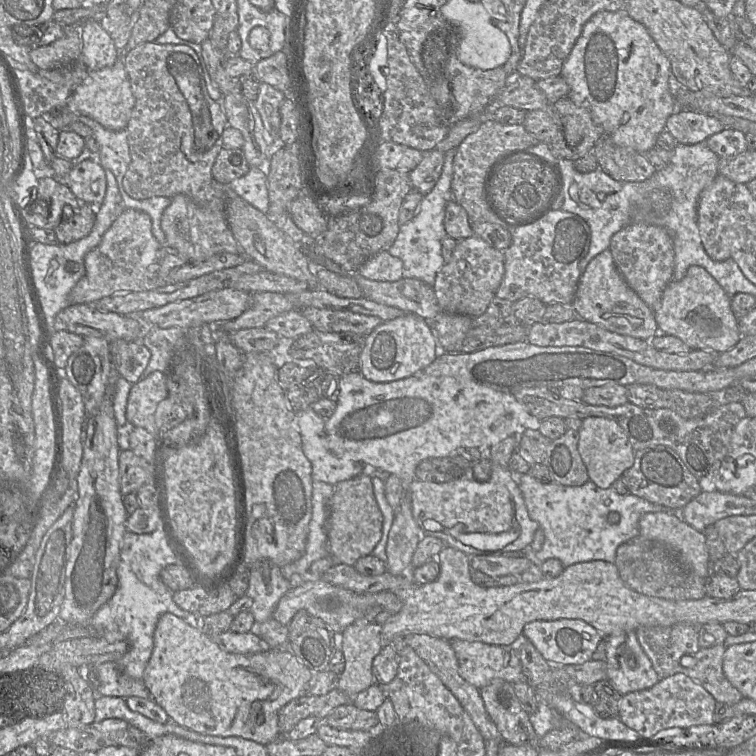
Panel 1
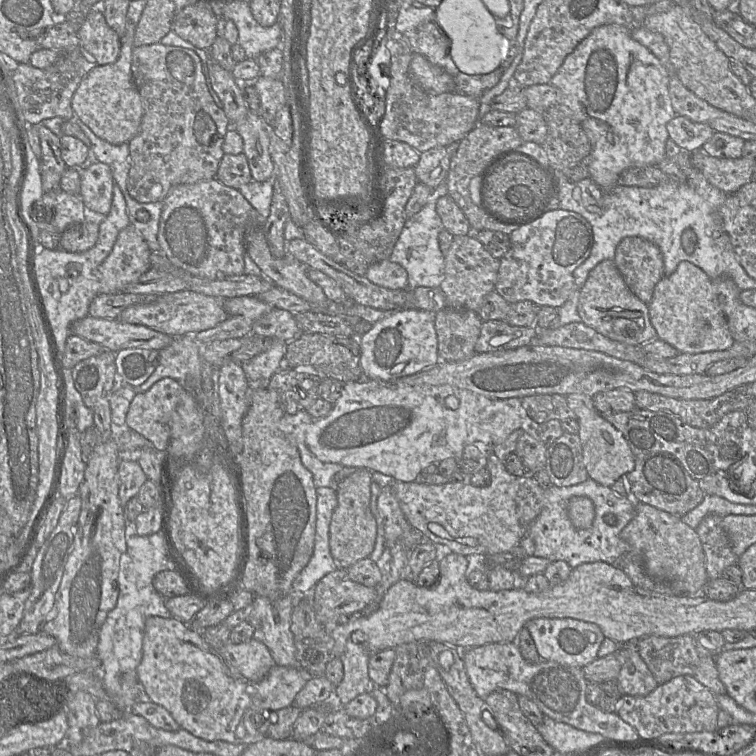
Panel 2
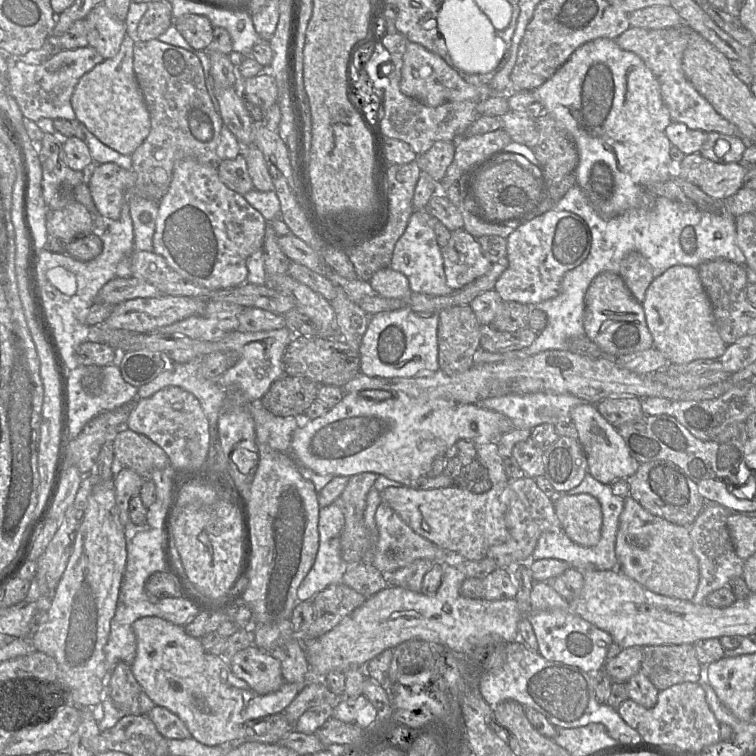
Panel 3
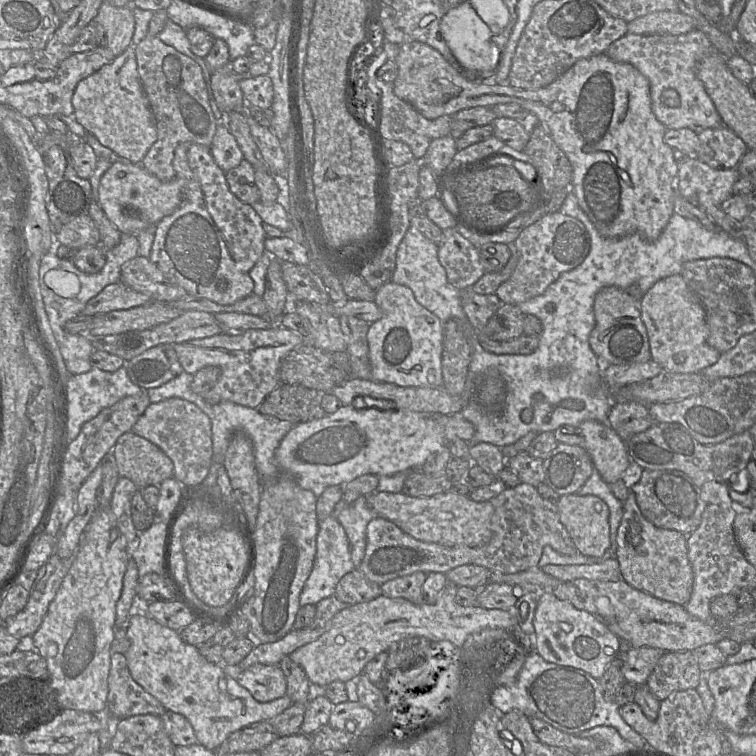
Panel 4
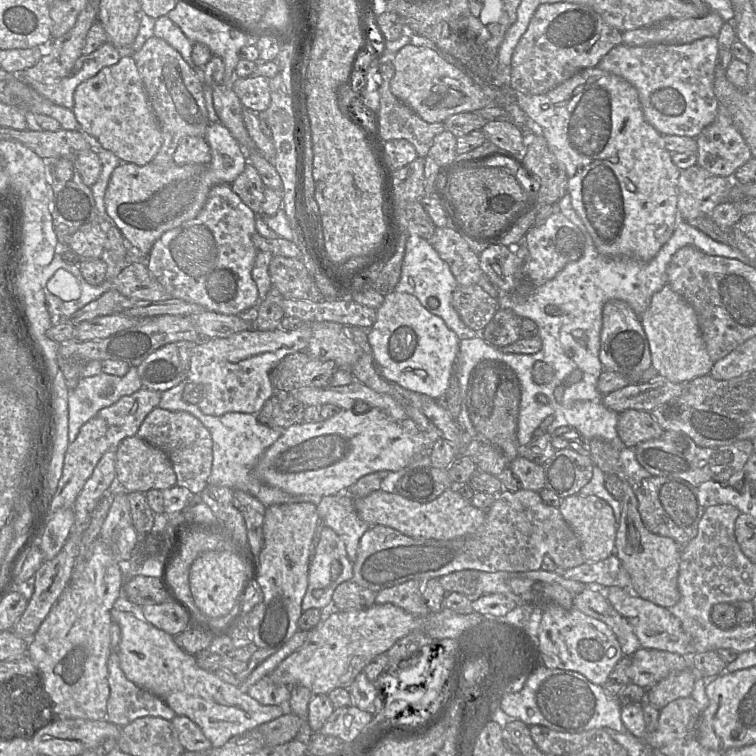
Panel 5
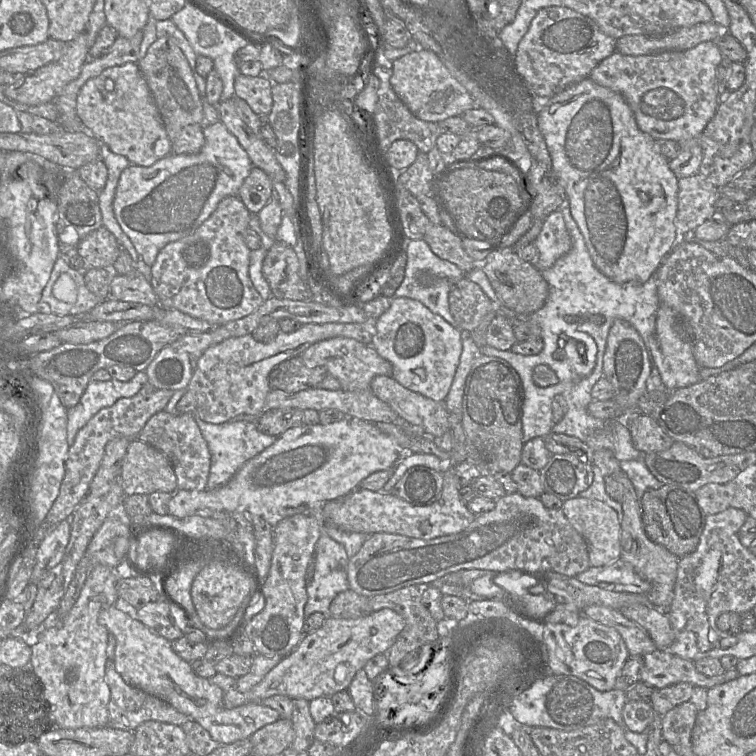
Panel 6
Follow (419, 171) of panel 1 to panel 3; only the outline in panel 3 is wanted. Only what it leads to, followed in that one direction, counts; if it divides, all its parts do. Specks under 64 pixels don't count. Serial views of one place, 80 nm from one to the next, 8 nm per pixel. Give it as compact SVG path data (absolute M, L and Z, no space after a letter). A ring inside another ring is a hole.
M438 141L415 160L420 171L426 172L435 182L440 182L452 163L455 154L454 141Z

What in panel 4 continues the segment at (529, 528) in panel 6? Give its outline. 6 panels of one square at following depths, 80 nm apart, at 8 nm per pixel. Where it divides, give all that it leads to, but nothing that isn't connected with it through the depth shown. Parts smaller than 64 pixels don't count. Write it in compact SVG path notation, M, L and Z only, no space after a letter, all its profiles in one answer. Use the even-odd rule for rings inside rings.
M496 479L496 495L490 501L494 507L491 519L491 538L487 543L478 547L450 547L437 543L423 542L408 535L391 521L375 515L368 523L366 529L366 550L358 569L369 581L382 585L389 580L415 572L440 572L446 574L450 570L466 564L484 566L492 573L516 573L537 566L543 548L547 545L563 555L572 556L578 553L577 547L559 519L557 506L541 497L536 487L521 482L517 486L509 488L501 486L499 480Z

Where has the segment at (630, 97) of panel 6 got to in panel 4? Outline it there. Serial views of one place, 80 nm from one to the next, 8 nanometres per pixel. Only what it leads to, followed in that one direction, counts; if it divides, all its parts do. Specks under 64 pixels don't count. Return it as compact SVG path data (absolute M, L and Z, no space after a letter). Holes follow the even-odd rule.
M696 29L681 35L627 33L614 41L605 53L616 62L633 65L648 79L652 111L667 129L689 128L699 134L724 124L696 76L698 63L711 51L713 47L708 37Z

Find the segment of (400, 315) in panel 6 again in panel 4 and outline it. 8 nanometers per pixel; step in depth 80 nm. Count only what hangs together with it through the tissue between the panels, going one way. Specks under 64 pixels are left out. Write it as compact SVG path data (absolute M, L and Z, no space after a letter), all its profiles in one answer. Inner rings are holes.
M390 281L375 291L382 317L369 325L367 341L372 380L401 387L443 386L443 323L419 304L410 288Z

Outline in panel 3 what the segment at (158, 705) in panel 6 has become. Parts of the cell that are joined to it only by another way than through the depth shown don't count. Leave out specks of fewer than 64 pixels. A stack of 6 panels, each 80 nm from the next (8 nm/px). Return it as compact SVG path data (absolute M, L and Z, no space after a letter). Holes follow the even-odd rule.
M119 662L109 677L114 706L127 715L147 715L156 705L132 674L130 665Z

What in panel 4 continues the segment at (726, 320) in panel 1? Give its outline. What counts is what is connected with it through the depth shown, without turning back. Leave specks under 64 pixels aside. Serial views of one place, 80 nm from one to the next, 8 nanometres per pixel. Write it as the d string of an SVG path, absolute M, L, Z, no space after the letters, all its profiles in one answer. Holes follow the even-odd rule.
M681 274L657 281L640 298L641 318L646 327L651 359L673 373L700 373L718 361L721 353L708 343L705 311Z

